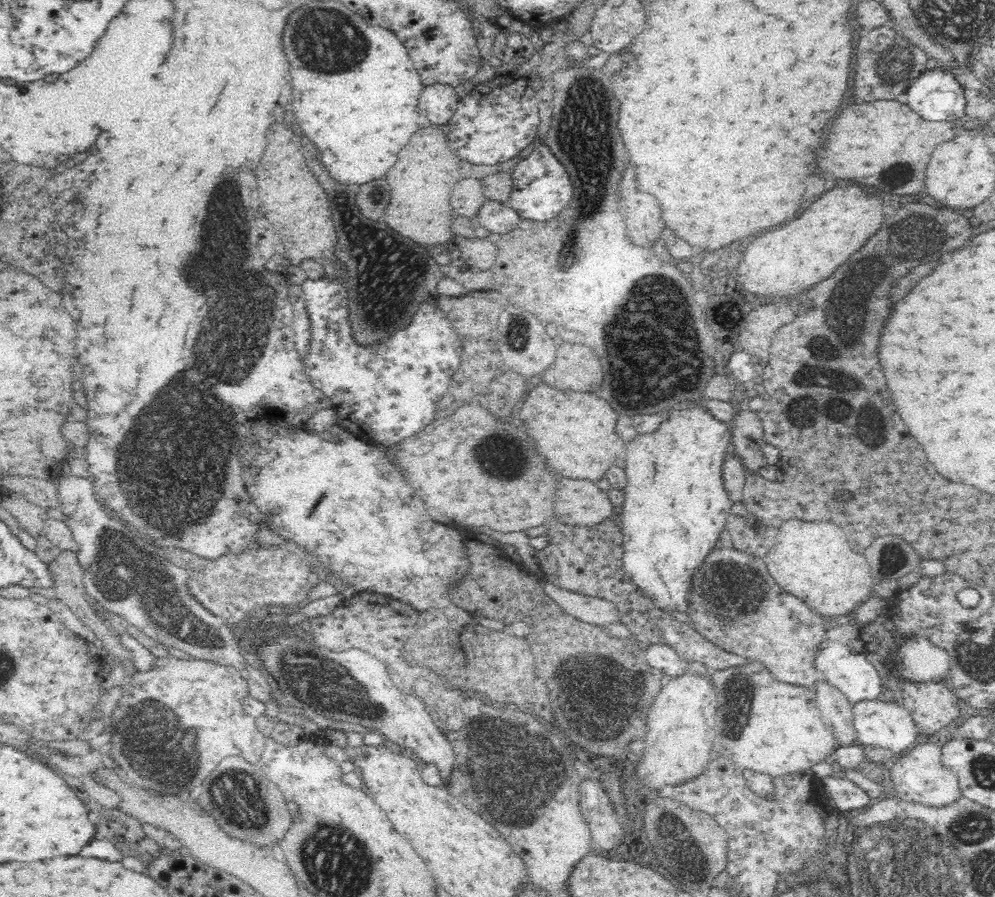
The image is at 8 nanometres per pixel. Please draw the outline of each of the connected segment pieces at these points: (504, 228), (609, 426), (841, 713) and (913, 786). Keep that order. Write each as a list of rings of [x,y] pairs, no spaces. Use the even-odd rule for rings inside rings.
[[[485,199],[471,224],[481,225],[490,232],[504,233],[514,229],[521,217],[508,204]]]
[[[542,382],[538,386],[529,386],[524,393],[522,400],[522,420],[521,424],[532,438],[536,439],[536,444],[540,448],[540,454],[548,460],[552,470],[560,477],[570,479],[587,479],[598,481],[605,477],[605,473],[624,455],[625,442],[620,439],[616,432],[616,422],[618,422],[618,412],[608,406],[606,400],[598,398],[594,392],[562,390],[554,388]]]
[[[820,678],[816,682],[815,699],[823,721],[836,736],[838,744],[855,744],[853,703],[846,695],[828,680]]]
[[[920,744],[908,756],[890,770],[892,793],[906,802],[928,804],[929,807],[943,807],[955,803],[961,797],[957,776],[941,763],[940,748],[936,744]]]

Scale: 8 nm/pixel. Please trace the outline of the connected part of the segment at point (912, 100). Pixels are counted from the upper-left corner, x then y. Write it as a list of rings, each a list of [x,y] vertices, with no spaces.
[[[928,67],[915,78],[902,99],[926,121],[966,119],[966,95],[957,75],[944,68]]]

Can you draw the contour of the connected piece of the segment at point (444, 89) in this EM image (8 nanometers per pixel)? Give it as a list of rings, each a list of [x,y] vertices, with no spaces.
[[[436,82],[423,86],[418,99],[418,108],[423,118],[434,124],[446,124],[458,104],[454,86]]]

